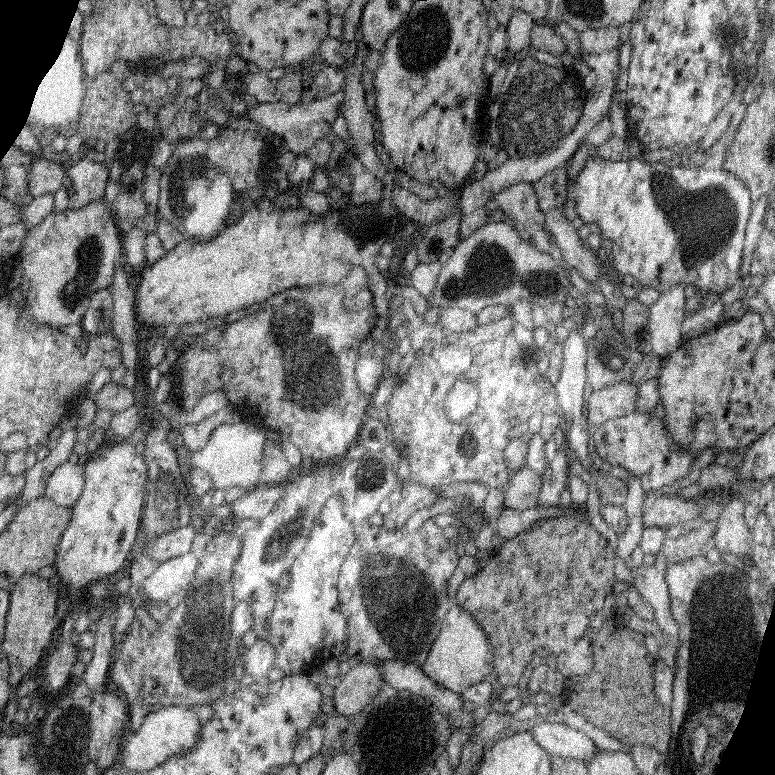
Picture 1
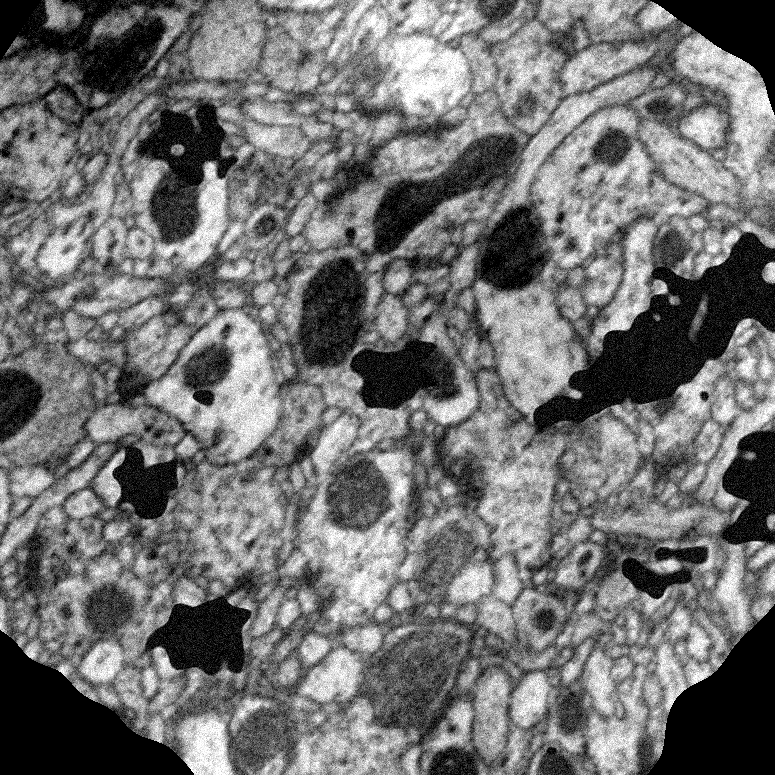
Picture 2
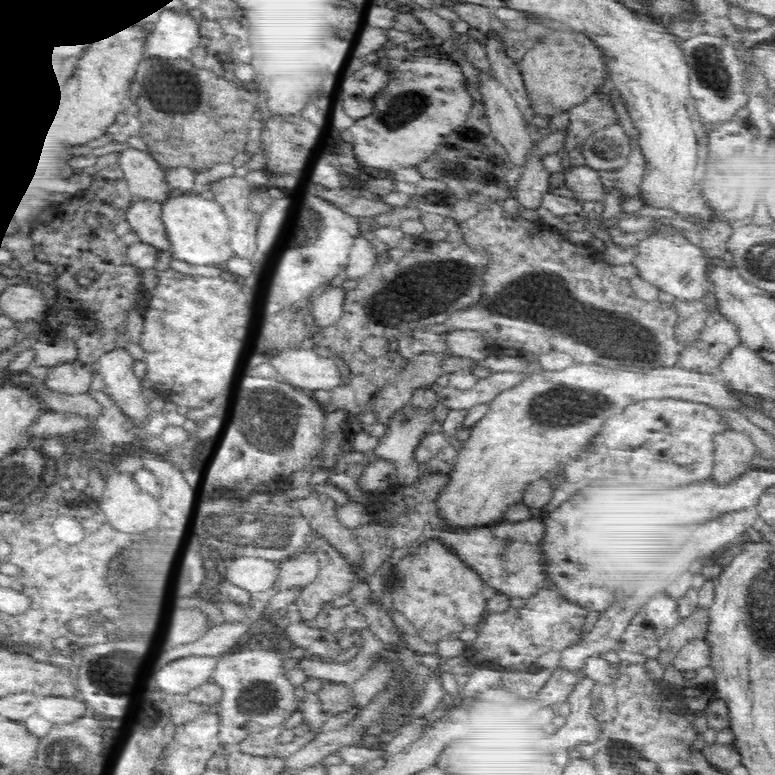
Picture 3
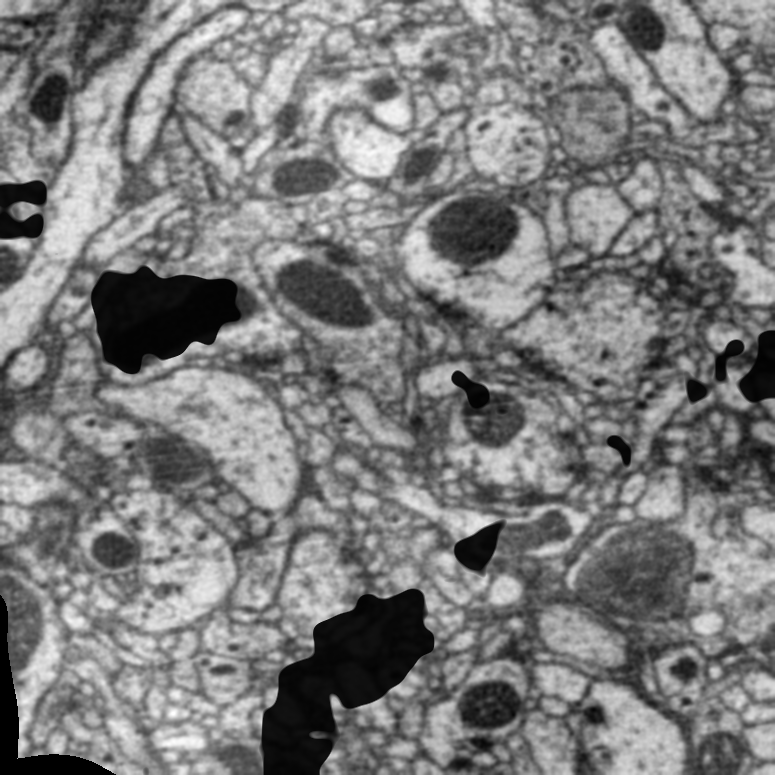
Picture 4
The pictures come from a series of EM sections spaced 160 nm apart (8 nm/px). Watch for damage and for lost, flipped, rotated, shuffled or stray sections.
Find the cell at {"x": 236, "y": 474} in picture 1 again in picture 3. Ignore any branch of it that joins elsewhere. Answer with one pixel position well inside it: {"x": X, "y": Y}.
{"x": 253, "y": 576}

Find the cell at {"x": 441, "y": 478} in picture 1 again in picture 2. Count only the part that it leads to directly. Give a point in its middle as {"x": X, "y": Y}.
{"x": 323, "y": 311}

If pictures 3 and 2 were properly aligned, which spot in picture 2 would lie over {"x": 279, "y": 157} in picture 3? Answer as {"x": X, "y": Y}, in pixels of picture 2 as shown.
{"x": 120, "y": 360}

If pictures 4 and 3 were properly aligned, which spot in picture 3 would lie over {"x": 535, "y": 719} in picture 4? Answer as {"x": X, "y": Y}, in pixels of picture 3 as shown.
{"x": 211, "y": 709}

